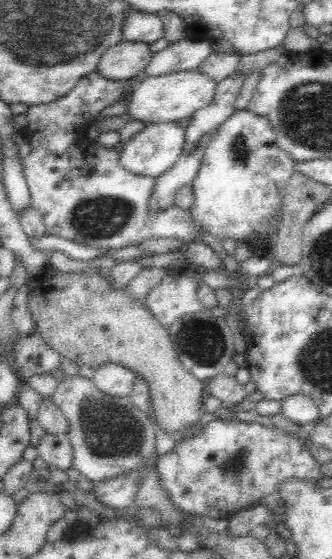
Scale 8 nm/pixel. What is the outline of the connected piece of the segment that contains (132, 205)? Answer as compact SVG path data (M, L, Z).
M95 71L85 75L66 97L29 107L25 113L28 125L22 133L31 148L30 155L24 159L24 167L31 192L32 208L42 217L48 235L105 251L140 244L151 238L175 238L184 244L197 242L197 239L202 239L202 235L189 224L188 210L182 210L173 203L173 207L167 211L148 215L148 201L154 178L134 175L121 168L119 154L112 148L97 146L96 143L79 143L79 147L75 147L74 126L90 122L93 117L100 115L105 107L115 103L127 83L128 79L105 79Z

